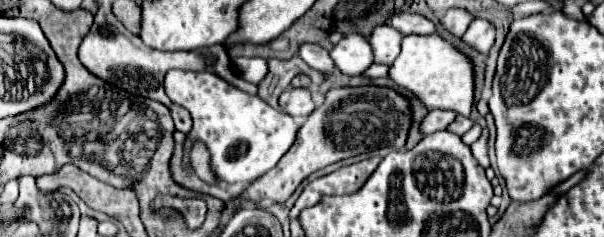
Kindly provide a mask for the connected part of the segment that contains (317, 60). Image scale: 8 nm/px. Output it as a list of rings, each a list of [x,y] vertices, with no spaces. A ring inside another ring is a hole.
[[[301,44],[299,56],[315,70],[329,74],[333,70],[333,60],[329,58],[329,52],[317,44]]]

